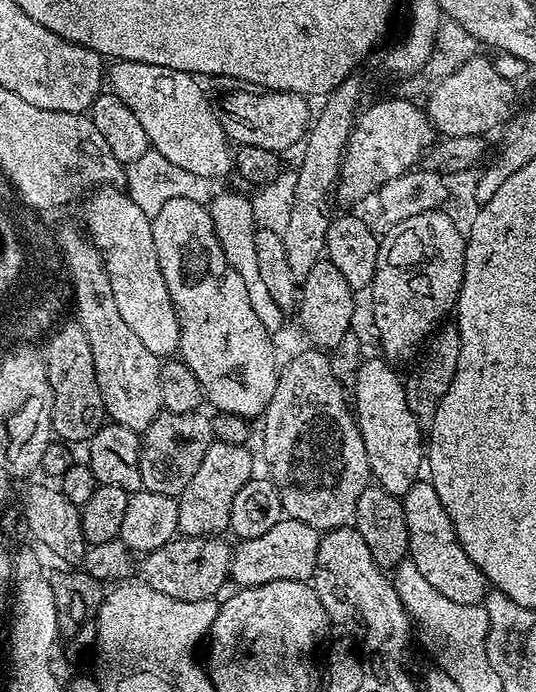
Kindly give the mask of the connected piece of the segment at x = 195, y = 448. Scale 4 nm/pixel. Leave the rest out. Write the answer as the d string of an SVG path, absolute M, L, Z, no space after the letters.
M161 411L141 435L139 474L145 491L175 497L183 492L216 436L210 416L202 413Z

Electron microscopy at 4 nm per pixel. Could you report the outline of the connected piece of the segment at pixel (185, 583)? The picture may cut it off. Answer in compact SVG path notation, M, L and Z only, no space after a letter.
M177 535L175 540L166 542L166 546L158 546L158 550L147 553L140 564L139 579L148 588L158 590L158 594L166 594L170 598L178 598L182 602L208 602L225 583L230 580L233 545L220 540L219 535L186 536Z

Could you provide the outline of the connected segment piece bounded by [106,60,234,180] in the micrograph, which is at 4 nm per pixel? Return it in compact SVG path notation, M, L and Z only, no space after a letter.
M129 60L115 61L113 65L106 74L107 83L112 84L111 93L132 110L154 152L195 177L218 180L233 171L231 143L193 73Z

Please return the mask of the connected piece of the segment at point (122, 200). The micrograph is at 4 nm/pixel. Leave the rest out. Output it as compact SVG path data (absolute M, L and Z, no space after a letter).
M110 186L95 189L83 204L84 209L80 212L84 219L82 228L100 252L110 294L122 322L130 326L130 331L138 337L142 346L146 346L146 350L150 350L150 354L161 358L171 357L180 344L180 327L168 298L162 272L158 270L149 213L138 207L128 197L127 191Z

